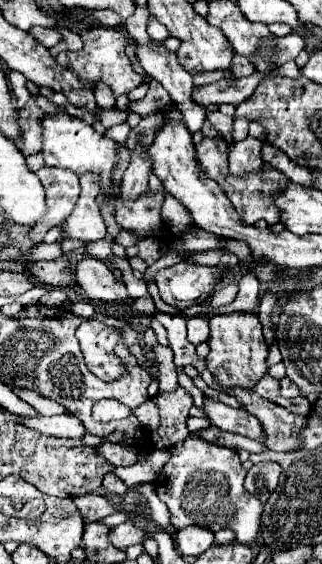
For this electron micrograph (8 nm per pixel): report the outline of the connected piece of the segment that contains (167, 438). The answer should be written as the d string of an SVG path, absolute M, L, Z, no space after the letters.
M178 386L170 392L160 392L154 402L160 408L160 426L152 436L152 444L156 448L174 446L190 436L186 428L186 418L192 408L192 396L186 388Z

